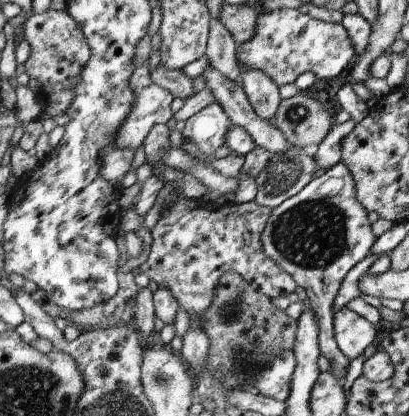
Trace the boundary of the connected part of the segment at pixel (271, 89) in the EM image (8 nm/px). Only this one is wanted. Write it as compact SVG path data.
M241 70L239 79L255 113L269 121L281 103L279 86L261 70Z

